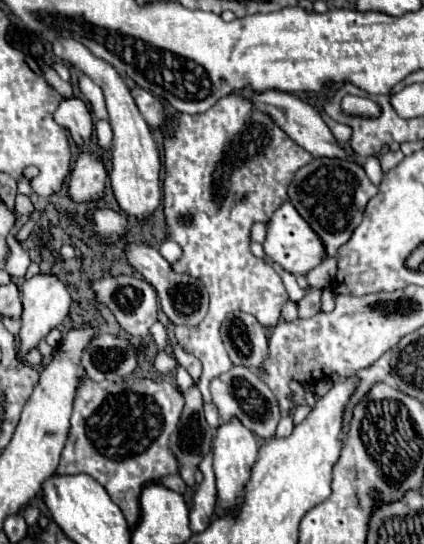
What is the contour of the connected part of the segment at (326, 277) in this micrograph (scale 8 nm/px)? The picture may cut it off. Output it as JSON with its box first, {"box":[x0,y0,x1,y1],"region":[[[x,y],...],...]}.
{"box":[306,257,338,289],"region":[[[330,257],[330,265],[314,267],[312,271],[306,273],[306,281],[310,287],[324,289],[326,285],[332,283],[332,279],[336,277],[336,271],[338,271],[338,257]]]}

